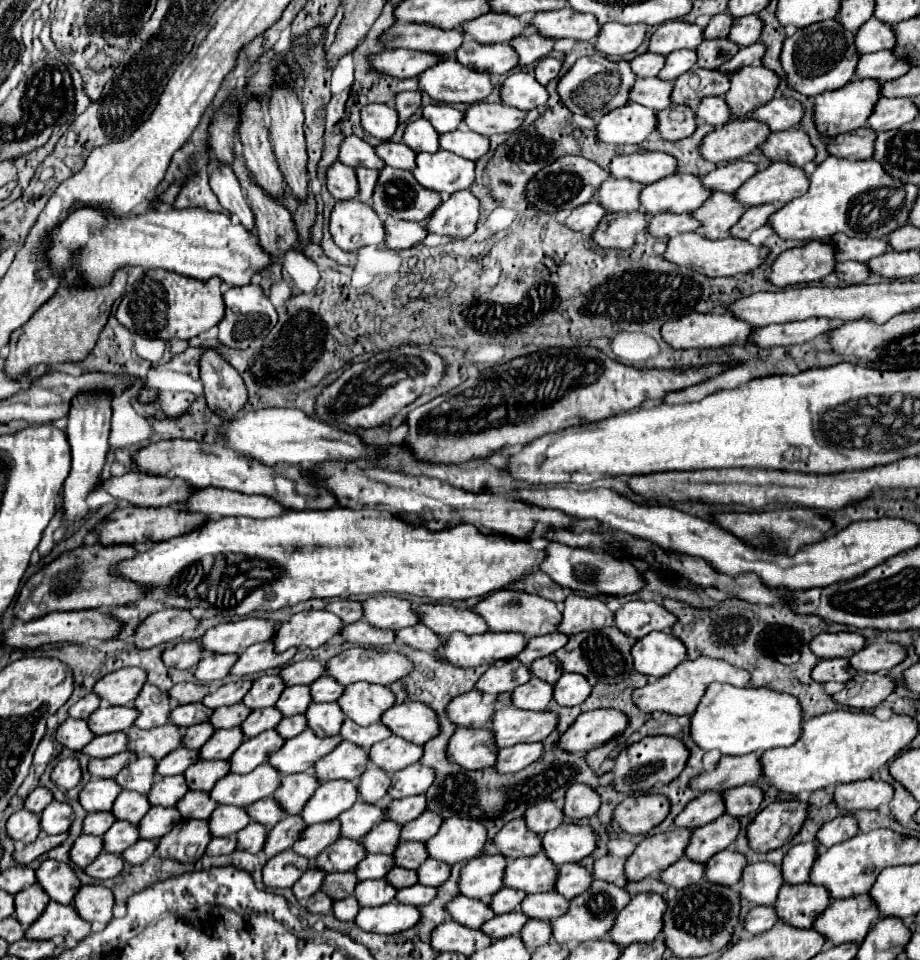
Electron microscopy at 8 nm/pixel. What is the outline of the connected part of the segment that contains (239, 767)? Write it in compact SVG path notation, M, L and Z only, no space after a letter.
M266 730L254 738L248 738L230 758L232 772L252 772L254 768L268 762L268 756L272 756L272 752L278 752L284 746L284 742L286 740L276 730Z

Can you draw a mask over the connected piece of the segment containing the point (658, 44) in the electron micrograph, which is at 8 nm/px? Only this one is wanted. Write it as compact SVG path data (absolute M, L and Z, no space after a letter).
M670 20L658 26L658 30L650 38L650 52L670 54L674 50L694 50L704 40L704 28L698 24L690 24L684 20Z

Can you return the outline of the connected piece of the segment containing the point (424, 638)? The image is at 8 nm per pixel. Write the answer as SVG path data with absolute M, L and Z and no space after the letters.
M416 624L416 626L410 626L410 628L402 628L398 634L396 634L402 642L406 642L408 646L416 648L416 650L428 650L428 652L434 652L438 648L444 646L444 638L436 636L436 632L432 632L430 628L424 628L424 624Z

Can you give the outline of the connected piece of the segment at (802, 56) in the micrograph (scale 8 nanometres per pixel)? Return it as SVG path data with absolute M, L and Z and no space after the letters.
M836 18L822 20L796 30L794 36L784 40L784 48L780 54L788 86L812 98L828 90L838 90L850 80L854 80L858 58L860 54L854 48L854 34L848 32Z

